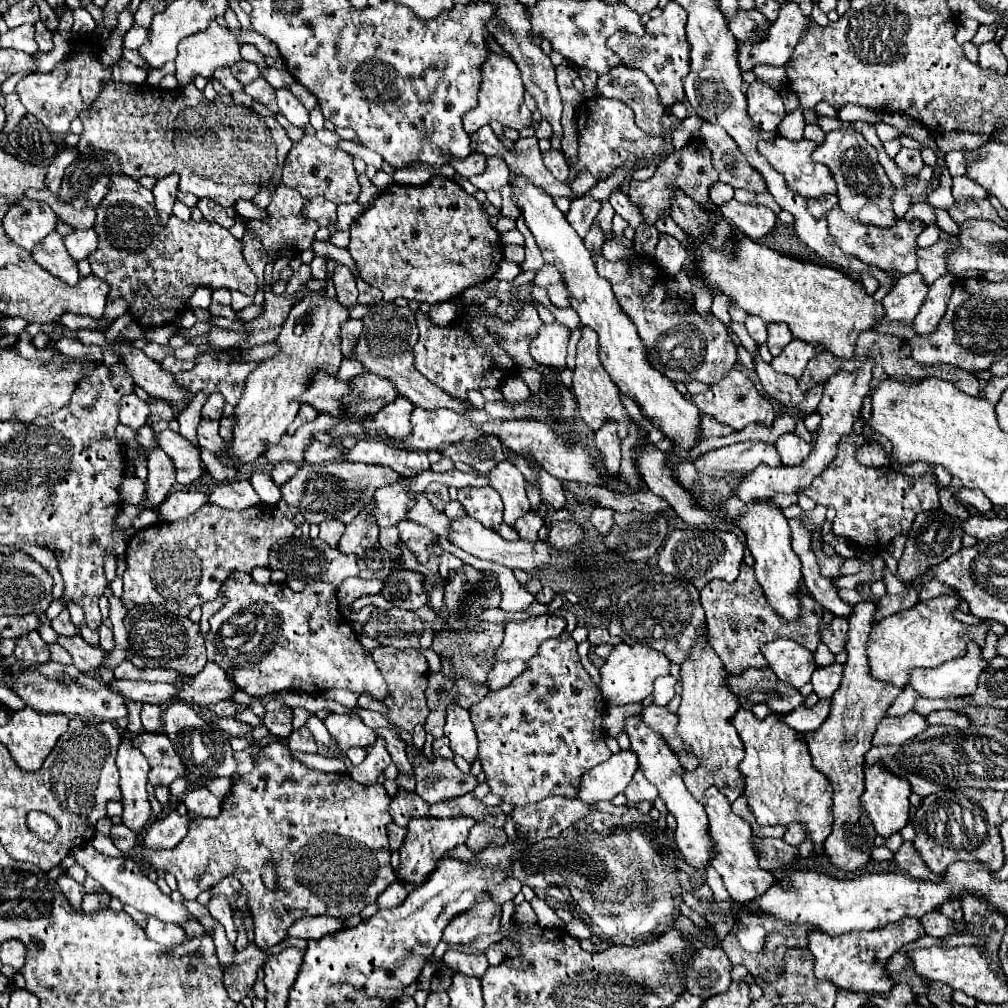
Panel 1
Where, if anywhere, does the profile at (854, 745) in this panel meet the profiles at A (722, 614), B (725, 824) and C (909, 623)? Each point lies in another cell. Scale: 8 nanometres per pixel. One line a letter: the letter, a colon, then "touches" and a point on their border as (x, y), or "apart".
A: touches (847, 633)
B: apart
C: touches (869, 666)

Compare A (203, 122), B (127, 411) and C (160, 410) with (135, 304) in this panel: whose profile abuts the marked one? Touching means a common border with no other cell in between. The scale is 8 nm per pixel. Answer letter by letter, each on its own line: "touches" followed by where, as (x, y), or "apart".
A: touches (128, 176)
B: apart
C: apart

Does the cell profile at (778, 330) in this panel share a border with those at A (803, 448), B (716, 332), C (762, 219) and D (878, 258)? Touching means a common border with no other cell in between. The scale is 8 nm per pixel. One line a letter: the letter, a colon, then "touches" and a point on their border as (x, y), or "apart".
A: apart
B: apart
C: apart
D: apart

